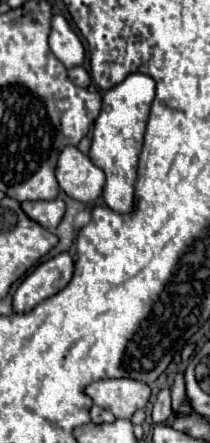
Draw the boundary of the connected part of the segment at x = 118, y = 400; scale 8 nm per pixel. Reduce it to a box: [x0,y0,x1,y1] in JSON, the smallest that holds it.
[84,379,150,419]

